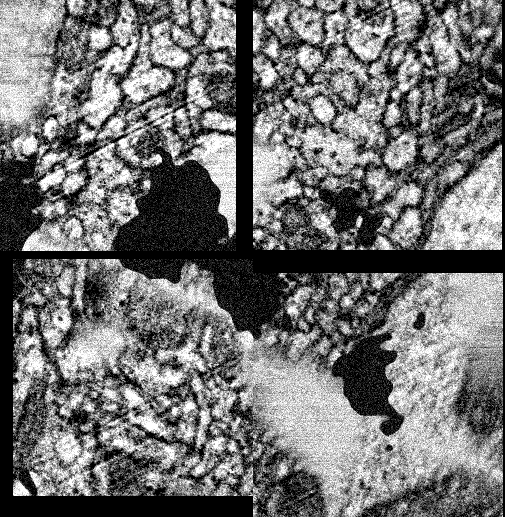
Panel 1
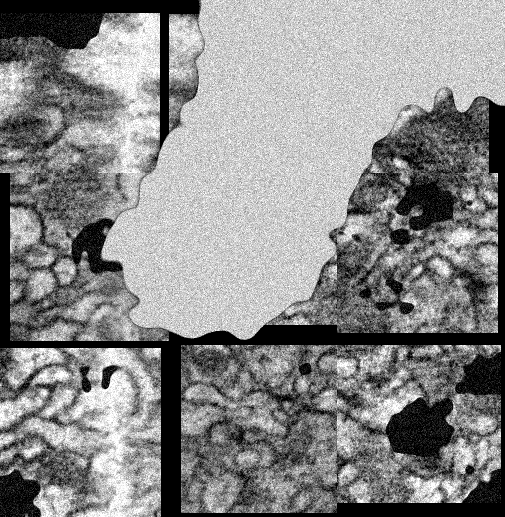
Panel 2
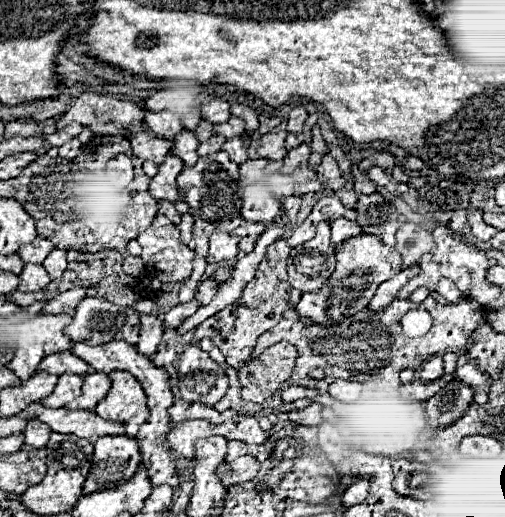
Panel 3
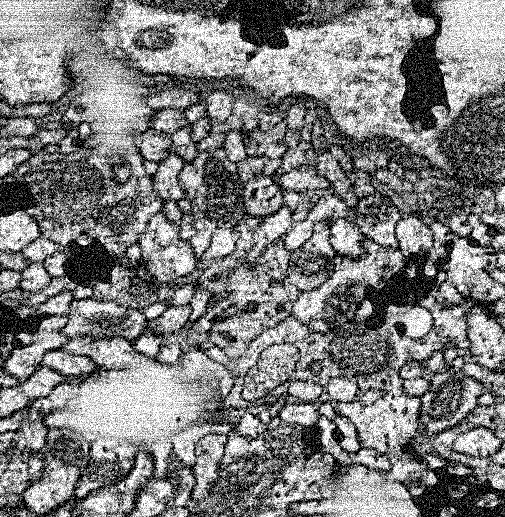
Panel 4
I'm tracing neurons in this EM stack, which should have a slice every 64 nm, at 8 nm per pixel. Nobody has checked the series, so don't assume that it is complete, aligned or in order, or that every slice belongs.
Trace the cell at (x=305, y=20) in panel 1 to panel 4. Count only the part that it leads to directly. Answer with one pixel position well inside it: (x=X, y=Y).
(x=35, y=279)

